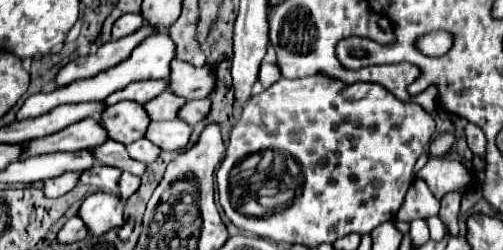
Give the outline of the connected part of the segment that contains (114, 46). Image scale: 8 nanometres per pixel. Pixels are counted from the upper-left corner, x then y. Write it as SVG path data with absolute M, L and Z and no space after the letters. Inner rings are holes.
M142 25L142 29L138 29L136 33L132 33L128 37L122 37L120 41L108 41L108 43L100 45L94 53L70 61L56 75L56 79L54 79L56 85L64 87L64 85L70 85L72 81L94 77L94 75L98 75L98 73L102 73L102 71L118 65L120 61L128 59L130 53L132 53L132 49L144 37L148 37L150 33L156 33L156 29L148 29L148 25Z

